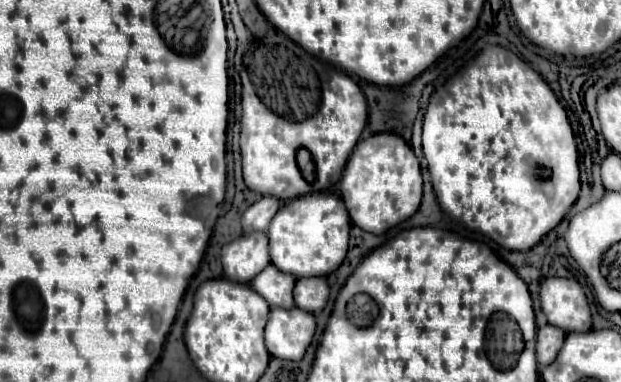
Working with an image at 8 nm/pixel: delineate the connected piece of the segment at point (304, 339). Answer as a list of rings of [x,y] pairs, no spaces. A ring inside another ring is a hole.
[[[297,306],[289,310],[273,308],[269,314],[269,322],[265,326],[265,346],[271,352],[271,356],[277,356],[281,360],[301,360],[305,356],[307,346],[311,344],[313,334],[315,334],[315,316],[311,312],[305,312]]]

